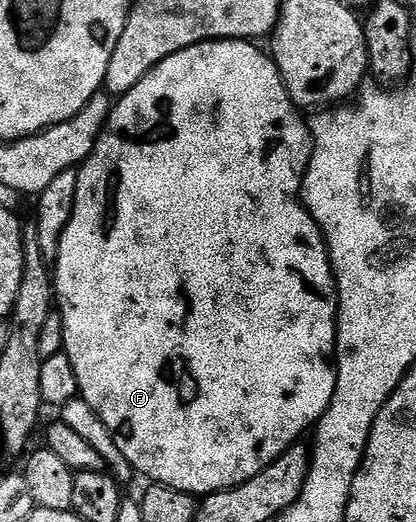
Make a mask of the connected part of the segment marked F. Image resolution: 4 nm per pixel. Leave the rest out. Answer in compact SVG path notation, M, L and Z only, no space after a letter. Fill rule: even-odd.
M212 39L206 43L196 43L158 63L155 70L148 71L141 78L139 85L135 85L135 89L131 89L114 102L113 112L110 113L109 120L105 123L105 130L102 131L95 149L77 171L75 209L71 213L71 221L65 226L59 253L55 260L55 303L61 312L63 321L63 333L65 334L63 353L75 369L75 377L79 381L80 398L85 399L87 405L95 409L103 425L107 425L115 445L119 445L119 453L127 457L127 461L138 476L146 475L150 484L179 489L183 493L198 497L226 491L251 481L251 477L259 477L259 473L263 473L267 465L274 463L284 451L288 451L302 438L301 434L305 430L308 432L319 422L325 410L331 405L337 384L337 372L333 360L337 346L337 278L333 276L329 250L325 244L325 238L321 235L319 225L309 216L301 200L301 183L305 180L305 170L309 168L309 159L313 156L313 133L307 119L301 116L304 115L302 108L293 102L289 91L285 88L285 82L276 63L273 62L272 54L265 52L264 55L257 47L260 46L248 39Z

